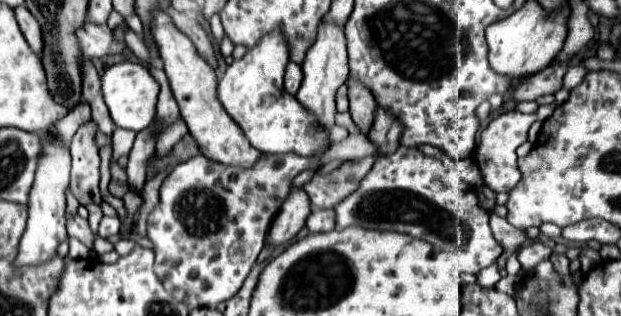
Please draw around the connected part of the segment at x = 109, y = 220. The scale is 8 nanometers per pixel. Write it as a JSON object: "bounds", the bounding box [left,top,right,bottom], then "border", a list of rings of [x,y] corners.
{"bounds":[98,217,120,239],"border":[[[104,217],[100,221],[100,229],[98,229],[98,235],[102,239],[108,239],[112,235],[116,235],[120,231],[120,219],[114,219],[114,217]]]}

